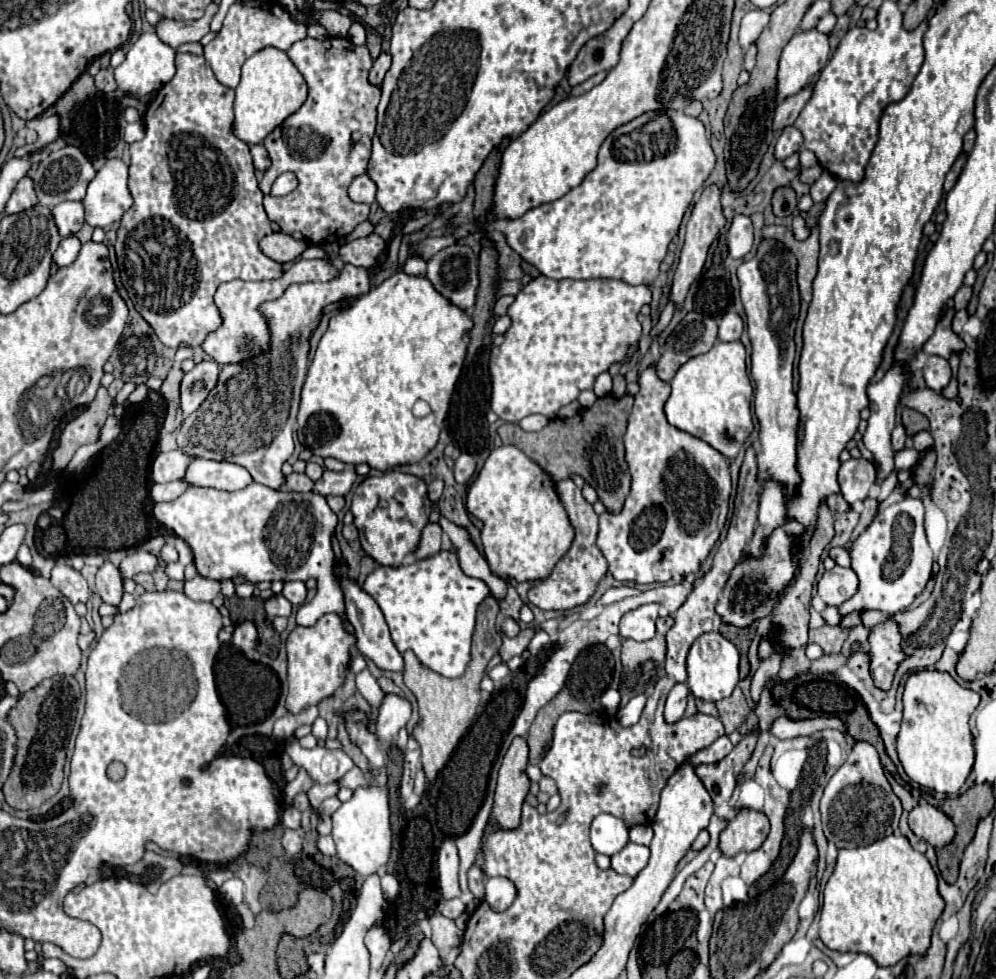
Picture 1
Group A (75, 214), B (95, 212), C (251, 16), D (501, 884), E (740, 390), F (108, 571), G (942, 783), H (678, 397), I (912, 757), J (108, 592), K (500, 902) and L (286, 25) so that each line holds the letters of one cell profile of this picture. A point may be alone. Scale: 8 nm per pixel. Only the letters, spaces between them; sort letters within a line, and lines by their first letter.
A
B
C L
D K
E H
F J
G I

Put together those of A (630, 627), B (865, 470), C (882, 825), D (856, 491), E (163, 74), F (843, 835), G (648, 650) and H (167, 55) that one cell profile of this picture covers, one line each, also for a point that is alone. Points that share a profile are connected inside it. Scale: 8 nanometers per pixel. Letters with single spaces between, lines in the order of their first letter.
A
B D
C F
E H
G

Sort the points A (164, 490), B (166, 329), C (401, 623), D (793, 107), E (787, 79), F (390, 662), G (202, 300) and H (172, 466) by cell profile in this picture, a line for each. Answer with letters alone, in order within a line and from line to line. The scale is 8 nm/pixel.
A
B G
C
D
E
F
H

